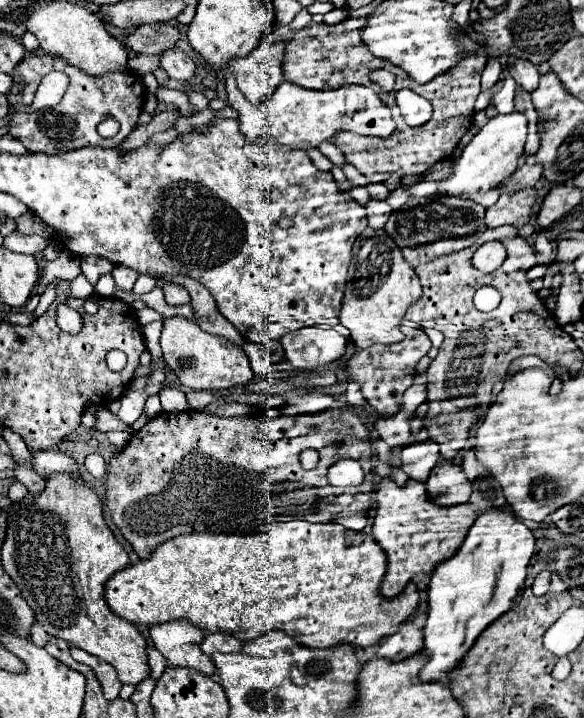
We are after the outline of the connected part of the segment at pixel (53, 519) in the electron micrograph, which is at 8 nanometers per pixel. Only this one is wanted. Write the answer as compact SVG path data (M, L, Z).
M52 475L52 479L46 481L44 493L36 497L28 495L24 501L12 503L8 507L8 533L2 547L4 571L14 579L24 599L36 613L38 623L46 629L48 635L64 639L72 647L84 649L90 655L96 655L102 661L110 663L116 669L120 683L138 685L140 681L150 677L146 639L132 623L116 617L104 601L106 581L116 571L122 571L130 563L130 559L104 523L100 497L94 493L92 485L82 483L82 479L72 479L70 475Z

